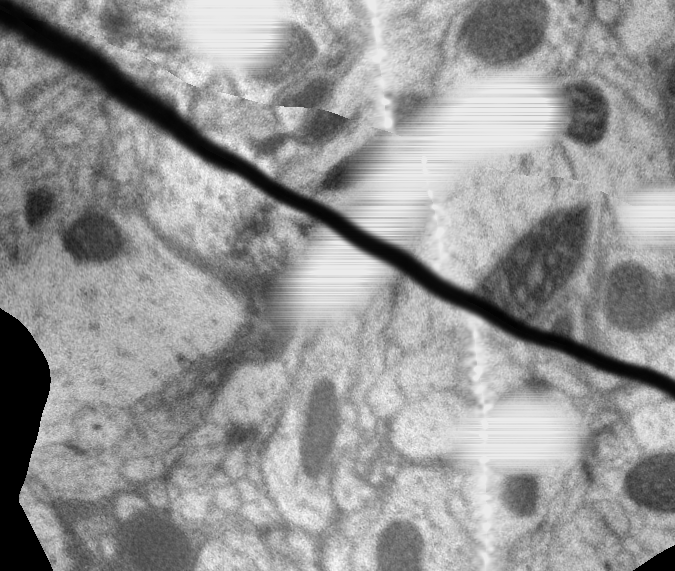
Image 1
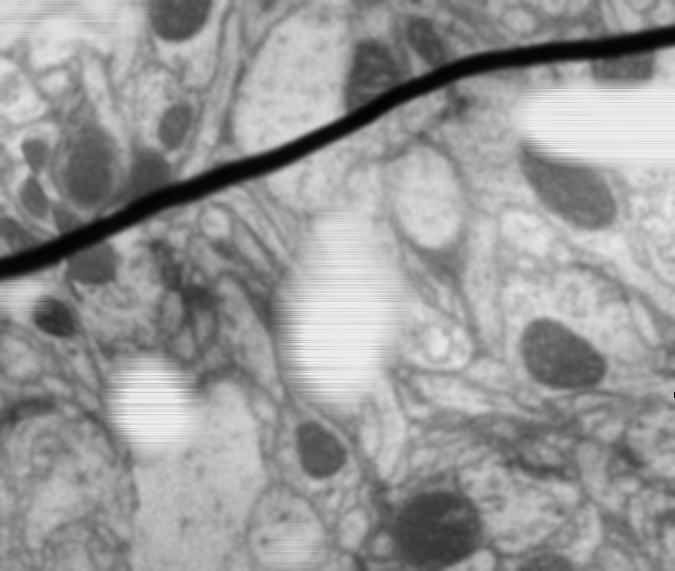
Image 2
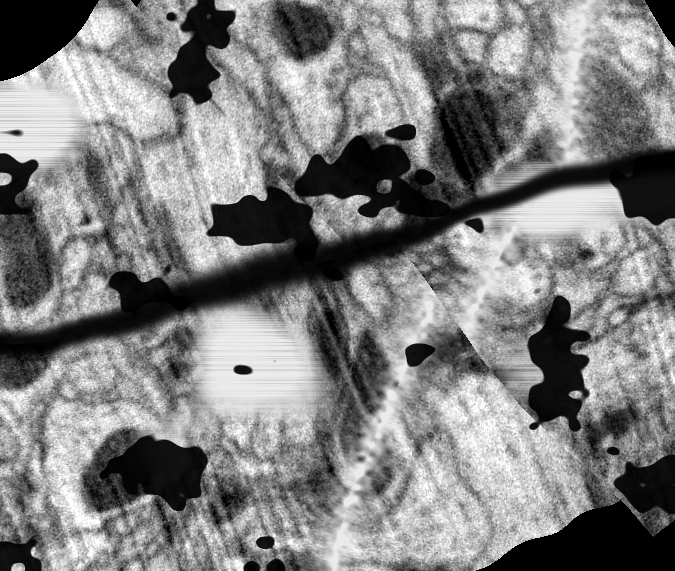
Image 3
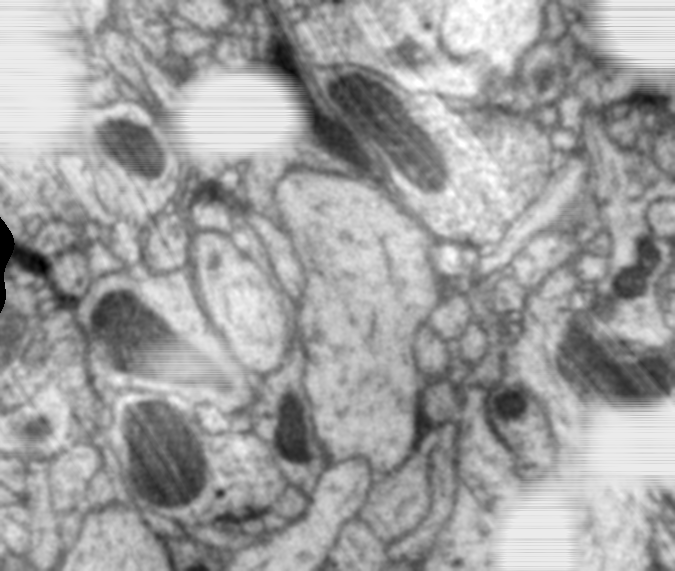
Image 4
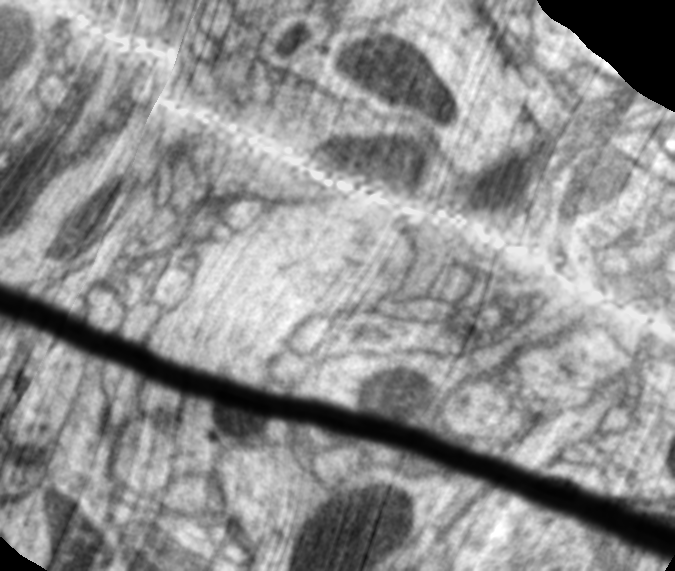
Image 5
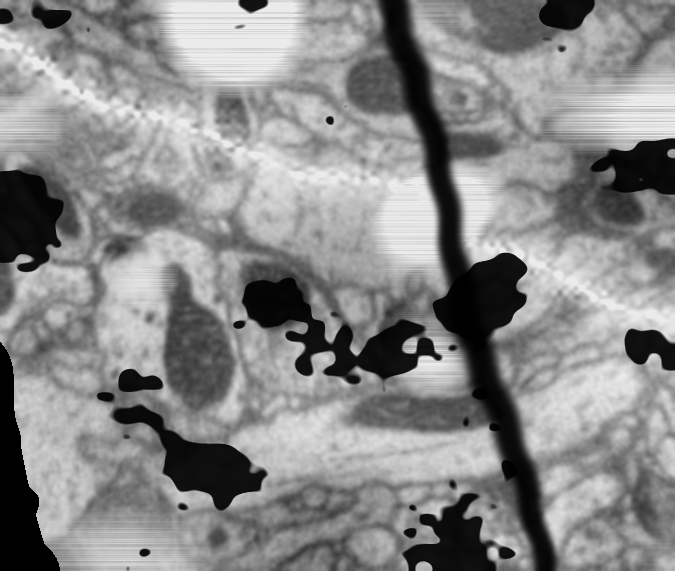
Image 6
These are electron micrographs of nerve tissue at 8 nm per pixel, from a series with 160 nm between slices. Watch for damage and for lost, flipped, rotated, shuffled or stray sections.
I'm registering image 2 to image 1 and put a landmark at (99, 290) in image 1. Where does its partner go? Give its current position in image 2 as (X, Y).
(177, 466)

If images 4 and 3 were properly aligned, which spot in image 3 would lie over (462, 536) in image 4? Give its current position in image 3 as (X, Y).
(276, 48)

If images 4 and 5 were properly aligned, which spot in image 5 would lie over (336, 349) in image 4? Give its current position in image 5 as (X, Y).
(243, 360)

